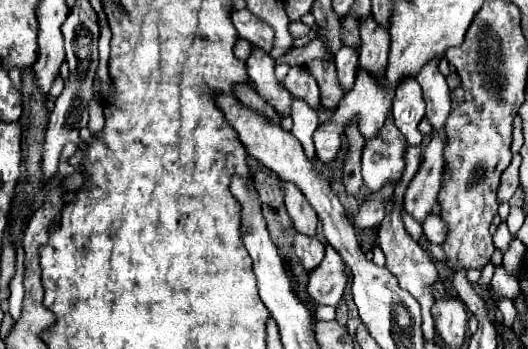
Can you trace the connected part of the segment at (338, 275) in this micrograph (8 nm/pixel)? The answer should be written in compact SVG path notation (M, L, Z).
M326 247L326 257L320 263L318 269L310 273L308 279L308 293L312 299L316 299L320 305L338 305L342 299L342 293L348 283L348 273L342 257L332 249Z

